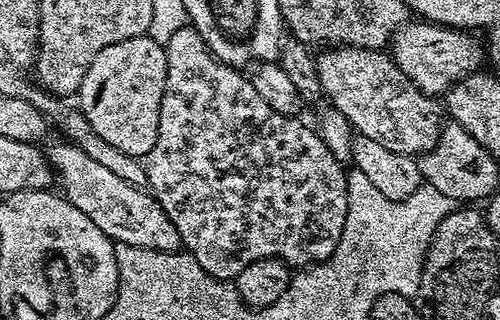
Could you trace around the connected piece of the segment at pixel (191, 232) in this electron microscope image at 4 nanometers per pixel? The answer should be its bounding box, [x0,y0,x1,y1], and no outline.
[145,27,347,283]

